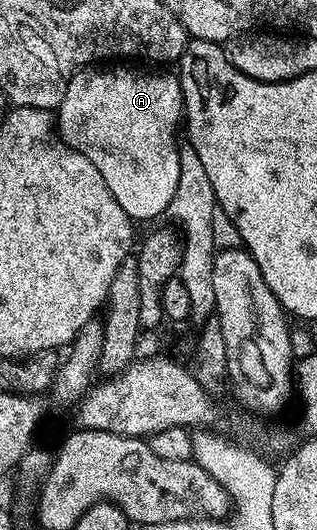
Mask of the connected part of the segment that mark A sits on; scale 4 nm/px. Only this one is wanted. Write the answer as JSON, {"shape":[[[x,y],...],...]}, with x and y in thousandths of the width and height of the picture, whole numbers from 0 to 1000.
{"shape":[[[268,125],[221,147],[183,206],[183,255],[202,270],[246,283],[246,291],[297,306],[309,328],[322,328],[322,343],[334,343],[347,366],[360,366],[360,381],[397,396],[420,419],[514,409],[565,336],[568,272],[555,264],[555,232],[571,232],[580,209],[565,142],[438,136],[429,128],[315,126],[328,125]]]}

